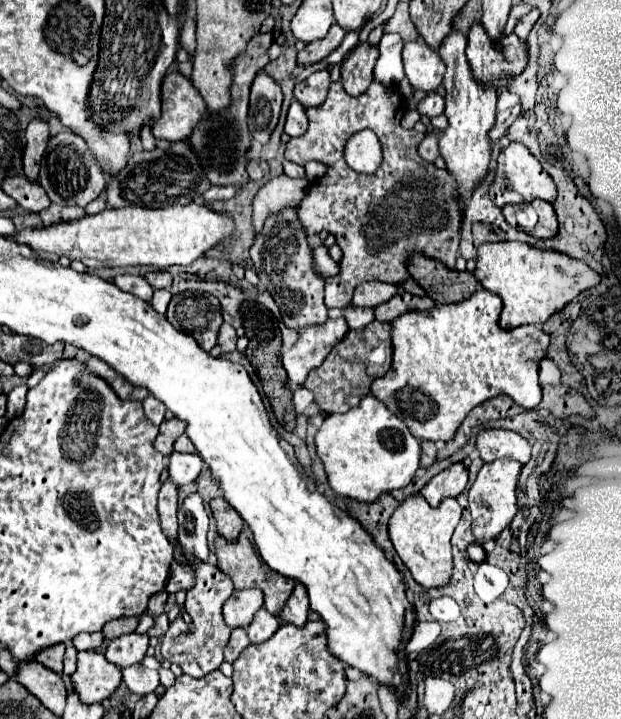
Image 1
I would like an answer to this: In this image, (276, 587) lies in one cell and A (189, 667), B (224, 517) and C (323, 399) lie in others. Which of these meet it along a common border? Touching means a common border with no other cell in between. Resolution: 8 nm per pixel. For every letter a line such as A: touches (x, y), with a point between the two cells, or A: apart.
A: touches (226, 574)
B: touches (233, 540)
C: apart

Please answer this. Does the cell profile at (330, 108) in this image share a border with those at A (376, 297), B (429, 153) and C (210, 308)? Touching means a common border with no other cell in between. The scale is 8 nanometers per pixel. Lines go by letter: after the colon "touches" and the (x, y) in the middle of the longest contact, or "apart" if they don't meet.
A: touches (368, 281)
B: touches (419, 154)
C: apart

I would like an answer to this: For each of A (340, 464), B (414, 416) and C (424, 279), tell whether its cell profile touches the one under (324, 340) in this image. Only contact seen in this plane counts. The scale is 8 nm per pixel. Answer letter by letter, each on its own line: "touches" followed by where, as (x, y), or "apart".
A: apart
B: apart
C: apart

